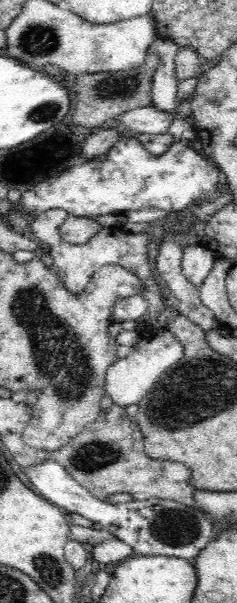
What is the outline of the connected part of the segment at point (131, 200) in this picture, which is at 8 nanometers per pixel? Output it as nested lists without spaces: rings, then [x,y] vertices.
[[[134,137],[120,139],[109,148],[104,162],[90,160],[76,168],[70,168],[70,172],[64,172],[52,180],[46,180],[38,184],[36,188],[23,192],[23,197],[16,203],[22,214],[30,221],[35,216],[50,209],[62,209],[68,215],[79,217],[106,216],[106,214],[118,215],[130,210],[142,210],[142,208],[160,208],[160,210],[180,211],[189,204],[194,206],[202,194],[217,190],[216,184],[220,180],[220,170],[204,157],[198,147],[187,147],[183,141],[174,141],[164,154],[154,156],[140,141]]]

